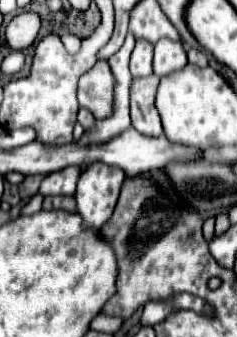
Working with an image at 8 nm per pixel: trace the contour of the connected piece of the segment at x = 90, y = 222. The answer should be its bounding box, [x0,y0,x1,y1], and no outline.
[75,163,125,231]

